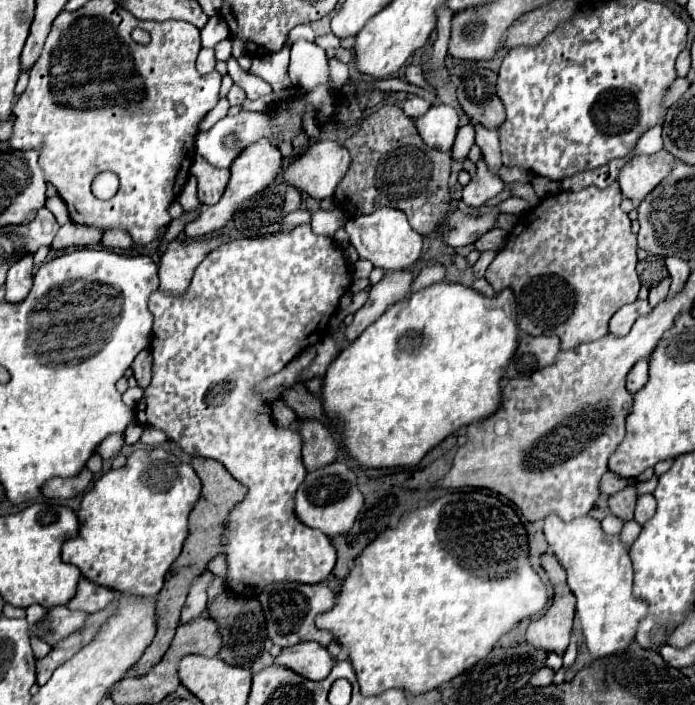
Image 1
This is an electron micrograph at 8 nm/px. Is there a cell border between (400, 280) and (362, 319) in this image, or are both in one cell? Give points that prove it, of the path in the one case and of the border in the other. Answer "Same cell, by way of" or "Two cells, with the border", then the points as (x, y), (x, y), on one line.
Same cell, by way of (381, 300)

